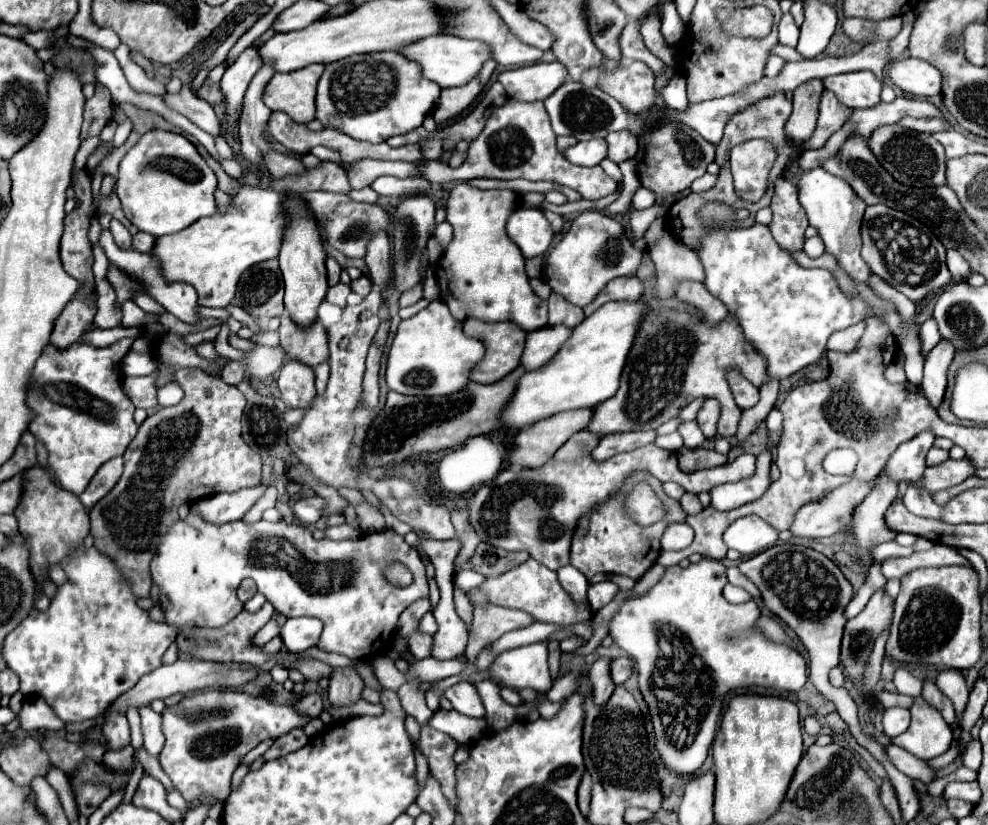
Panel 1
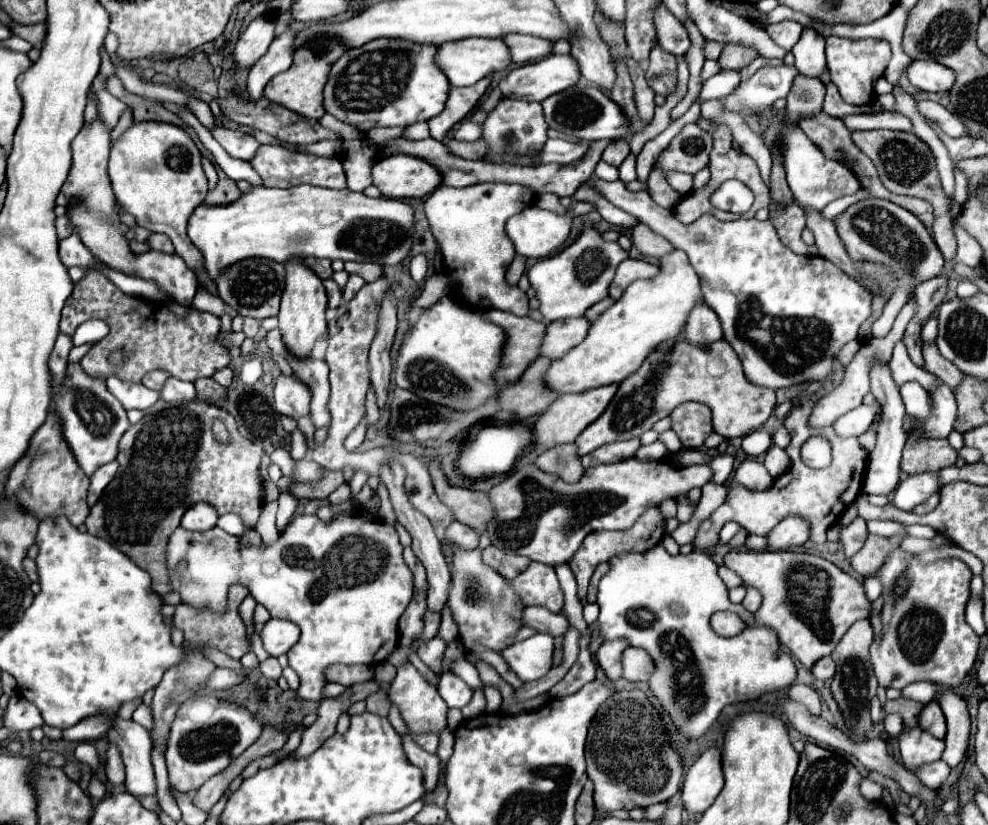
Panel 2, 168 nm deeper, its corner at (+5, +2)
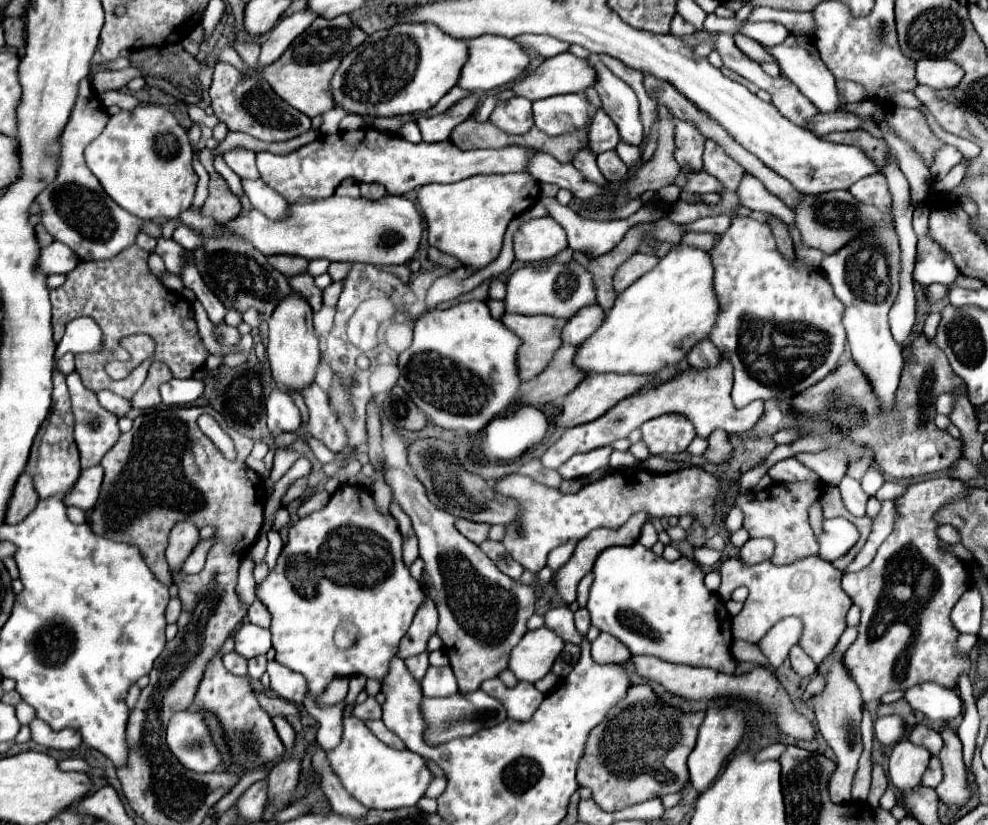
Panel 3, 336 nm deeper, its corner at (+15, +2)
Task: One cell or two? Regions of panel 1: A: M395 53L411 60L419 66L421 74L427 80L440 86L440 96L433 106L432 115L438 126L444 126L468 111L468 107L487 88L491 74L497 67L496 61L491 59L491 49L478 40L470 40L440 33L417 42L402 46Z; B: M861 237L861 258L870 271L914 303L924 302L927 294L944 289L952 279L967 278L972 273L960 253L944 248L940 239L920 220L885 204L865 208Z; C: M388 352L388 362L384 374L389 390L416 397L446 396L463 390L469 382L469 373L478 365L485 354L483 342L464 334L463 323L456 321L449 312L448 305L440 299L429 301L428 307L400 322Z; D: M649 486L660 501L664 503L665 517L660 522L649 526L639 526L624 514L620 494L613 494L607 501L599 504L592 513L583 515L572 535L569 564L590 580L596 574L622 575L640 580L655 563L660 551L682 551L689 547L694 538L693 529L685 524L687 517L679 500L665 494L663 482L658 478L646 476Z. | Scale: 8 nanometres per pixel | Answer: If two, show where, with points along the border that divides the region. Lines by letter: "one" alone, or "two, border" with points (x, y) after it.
A: two, border (490, 59), (465, 84), (443, 87), (441, 89)
B: two, border (947, 250), (946, 266), (953, 278)
C: one
D: two, border (684, 522), (673, 521), (663, 531), (660, 538), (661, 550)

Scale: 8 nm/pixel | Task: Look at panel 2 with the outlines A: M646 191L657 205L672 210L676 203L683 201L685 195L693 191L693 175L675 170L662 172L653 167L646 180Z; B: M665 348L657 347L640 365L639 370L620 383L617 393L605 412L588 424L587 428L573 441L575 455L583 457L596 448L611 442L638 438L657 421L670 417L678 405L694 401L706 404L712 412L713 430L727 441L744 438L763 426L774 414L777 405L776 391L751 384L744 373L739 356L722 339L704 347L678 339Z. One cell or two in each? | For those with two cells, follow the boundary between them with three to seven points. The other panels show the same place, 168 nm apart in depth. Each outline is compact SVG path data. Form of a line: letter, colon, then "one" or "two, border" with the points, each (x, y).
A: two, border (664, 173), (666, 181), (684, 195)
B: one

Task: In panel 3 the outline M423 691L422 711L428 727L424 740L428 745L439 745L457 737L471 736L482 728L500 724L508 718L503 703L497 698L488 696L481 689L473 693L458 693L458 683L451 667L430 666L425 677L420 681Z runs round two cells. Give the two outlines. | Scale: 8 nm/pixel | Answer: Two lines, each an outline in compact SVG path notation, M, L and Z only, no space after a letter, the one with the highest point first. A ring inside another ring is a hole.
M430 666L420 681L424 697L445 698L458 693L458 683L451 667Z
M481 689L473 693L457 693L445 698L423 697L422 711L425 721L428 722L428 727L424 732L424 740L428 745L439 745L457 737L471 736L482 728L500 724L508 718L503 703L500 703L497 698L488 696Z

